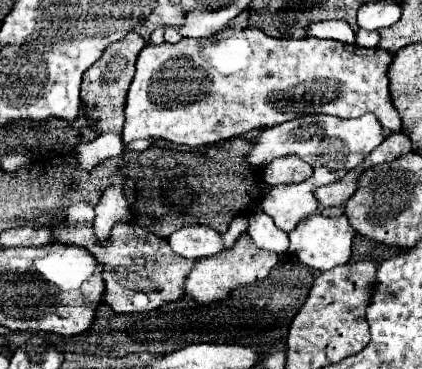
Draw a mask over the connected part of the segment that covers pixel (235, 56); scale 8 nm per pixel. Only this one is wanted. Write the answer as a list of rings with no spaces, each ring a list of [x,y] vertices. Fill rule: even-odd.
[[[227,28],[217,34],[217,42],[207,38],[181,38],[177,44],[147,44],[137,58],[135,78],[127,94],[123,154],[127,154],[129,144],[139,138],[155,136],[173,144],[203,146],[307,114],[359,118],[371,112],[379,118],[387,132],[399,132],[401,118],[389,98],[387,66],[391,60],[393,56],[381,48],[359,48],[357,44],[321,40],[313,36],[299,40],[271,38],[257,28]]]

